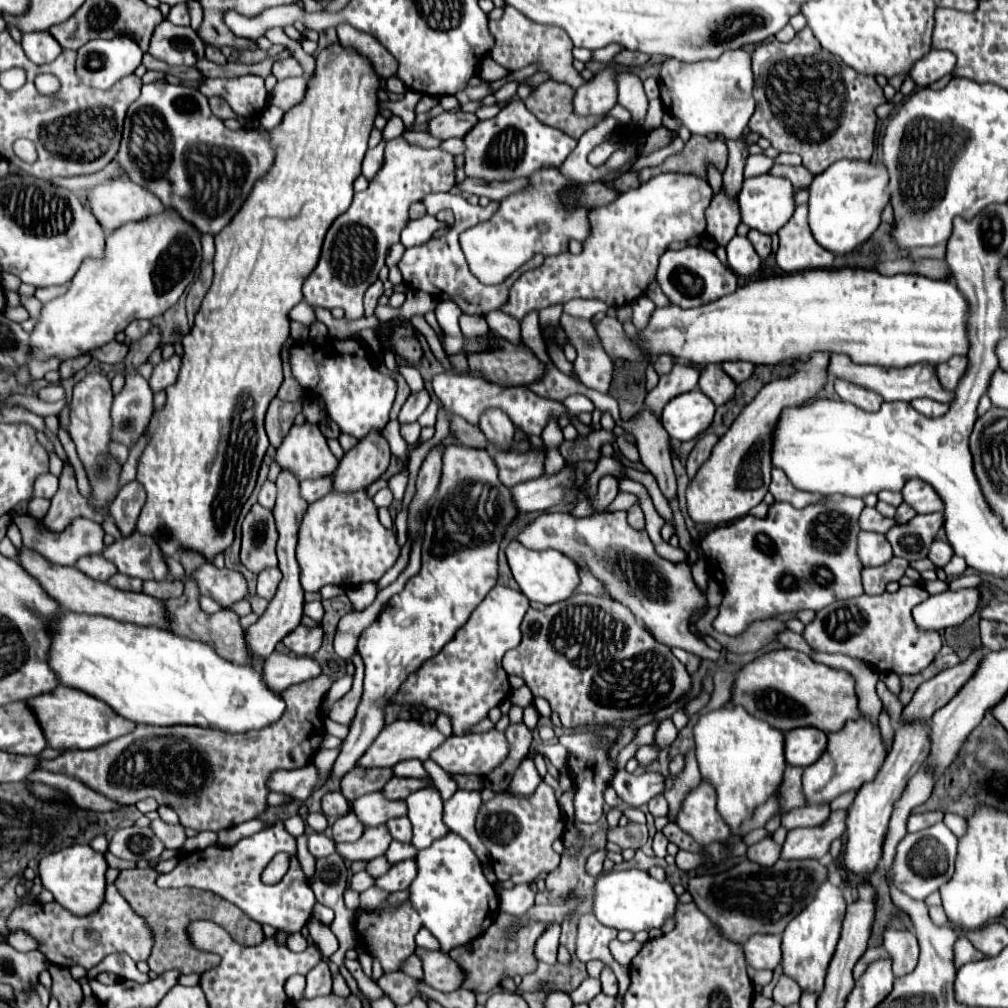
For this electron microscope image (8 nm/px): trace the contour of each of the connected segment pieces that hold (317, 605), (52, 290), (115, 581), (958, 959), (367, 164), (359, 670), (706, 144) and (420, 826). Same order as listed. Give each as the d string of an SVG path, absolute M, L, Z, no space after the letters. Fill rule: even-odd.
M320 601L304 603L304 615L308 615L308 617L320 621L322 615L324 615L324 607L322 607L322 603L320 603Z
M62 285L62 287L40 287L40 289L36 289L36 297L42 303L48 303L50 299L56 299L58 295L64 295L66 289L68 289L68 285Z
M116 573L114 577L110 577L108 583L112 587L122 589L122 591L142 591L142 581L140 579L134 579L134 577L128 577L128 575L122 575L122 573Z
M964 937L956 939L956 943L954 943L954 967L956 969L962 967L966 961L970 963L970 961L978 961L978 959L984 959L984 957L986 955L978 953L968 939L964 939Z
M382 139L374 149L368 149L368 153L366 153L366 157L364 157L362 175L364 175L368 181L378 173L378 169L380 169L382 163L384 163L384 145L386 145L386 141Z
M354 653L352 655L352 663L356 667L352 689L332 705L332 711L328 715L332 721L342 723L342 725L350 725L352 723L352 719L356 715L356 709L358 709L358 703L360 703L360 697L362 697L362 679L364 679L362 657L358 653Z
M692 135L680 155L668 157L658 167L642 169L640 177L642 177L642 183L644 183L650 177L660 175L660 173L688 171L688 173L694 173L694 175L700 175L700 177L706 179L706 165L712 163L720 171L724 171L726 169L726 159L728 159L728 151L726 151L724 139L708 139L708 137L702 137L702 135L698 139L698 135Z
M426 787L412 793L408 799L408 819L414 827L412 845L416 849L426 849L434 839L442 839L450 829L442 821L442 797L436 787Z

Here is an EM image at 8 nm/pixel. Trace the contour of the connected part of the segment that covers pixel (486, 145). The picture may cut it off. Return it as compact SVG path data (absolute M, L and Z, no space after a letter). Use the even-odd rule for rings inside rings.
M512 99L494 119L480 121L466 137L466 175L486 181L510 181L528 177L544 165L560 167L576 147L576 139L540 123L524 105L522 99Z

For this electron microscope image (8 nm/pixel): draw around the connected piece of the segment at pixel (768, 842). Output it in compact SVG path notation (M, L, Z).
M766 837L758 843L754 843L750 849L748 849L748 859L750 861L756 861L760 865L774 865L778 859L780 859L780 851L782 851L782 845L774 843L772 837Z

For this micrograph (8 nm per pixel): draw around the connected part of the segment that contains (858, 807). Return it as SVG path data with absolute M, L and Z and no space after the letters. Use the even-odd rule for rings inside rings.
M914 723L914 727L898 727L894 735L892 749L876 775L874 781L864 783L858 791L852 807L848 809L848 841L844 853L844 865L854 873L872 873L882 857L882 841L892 815L894 799L898 799L908 783L908 779L926 763L930 757L930 727L924 723Z

